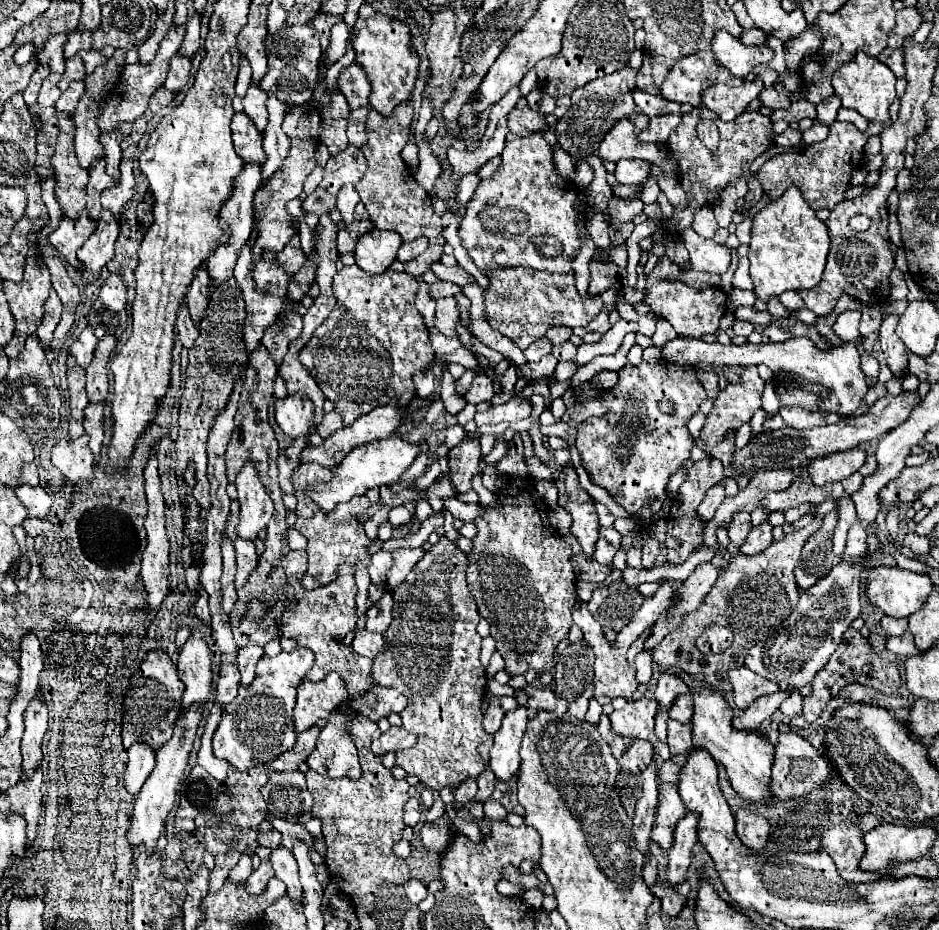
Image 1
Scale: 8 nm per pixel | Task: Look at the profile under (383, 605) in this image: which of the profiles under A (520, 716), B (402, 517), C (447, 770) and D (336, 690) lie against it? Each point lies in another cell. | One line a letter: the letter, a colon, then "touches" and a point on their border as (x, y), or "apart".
A: apart
B: apart
C: touches (391, 613)
D: apart

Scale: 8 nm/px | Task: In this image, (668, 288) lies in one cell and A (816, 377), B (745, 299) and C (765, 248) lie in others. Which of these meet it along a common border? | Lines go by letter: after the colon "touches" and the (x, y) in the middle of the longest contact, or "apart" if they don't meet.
A: touches (690, 336)
B: touches (725, 302)
C: apart

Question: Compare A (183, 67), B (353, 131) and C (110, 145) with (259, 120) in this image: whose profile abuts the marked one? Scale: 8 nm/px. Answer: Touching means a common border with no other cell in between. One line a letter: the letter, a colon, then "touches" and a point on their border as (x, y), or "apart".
A: apart
B: apart
C: apart

